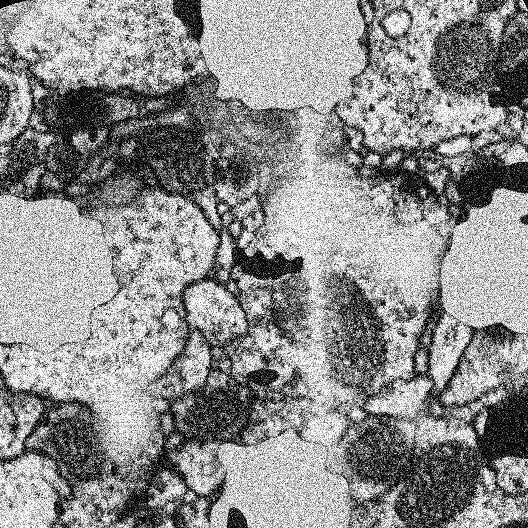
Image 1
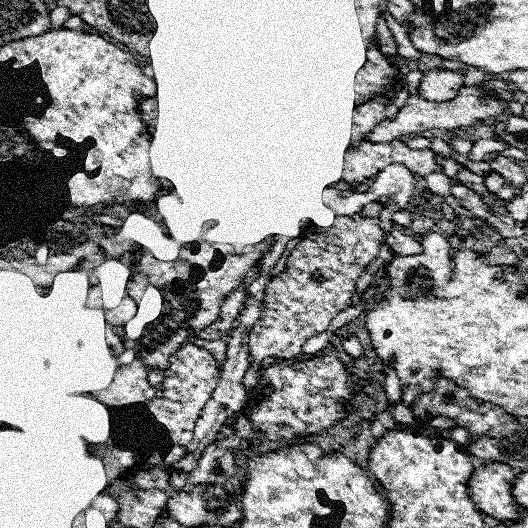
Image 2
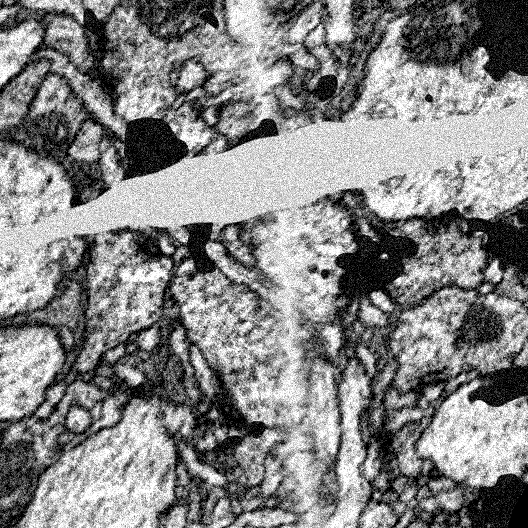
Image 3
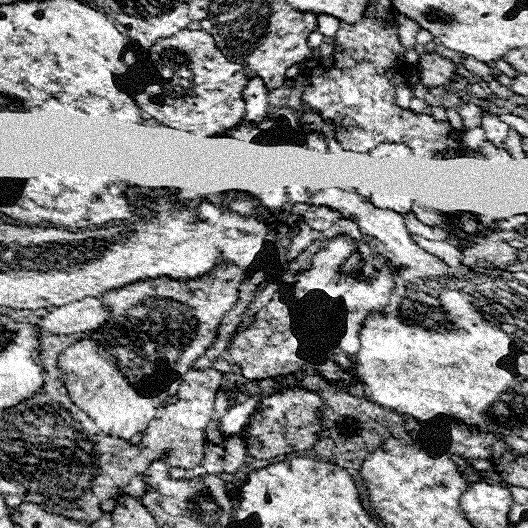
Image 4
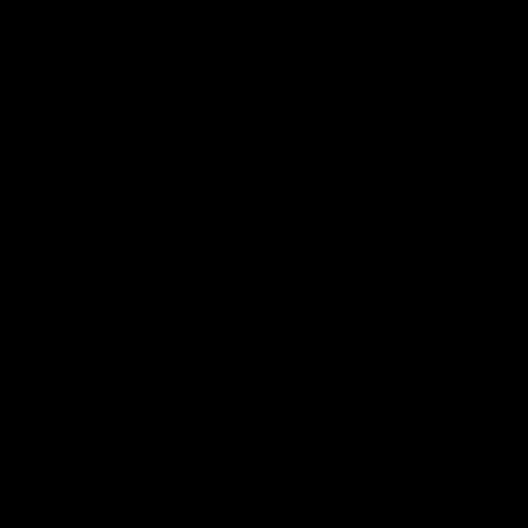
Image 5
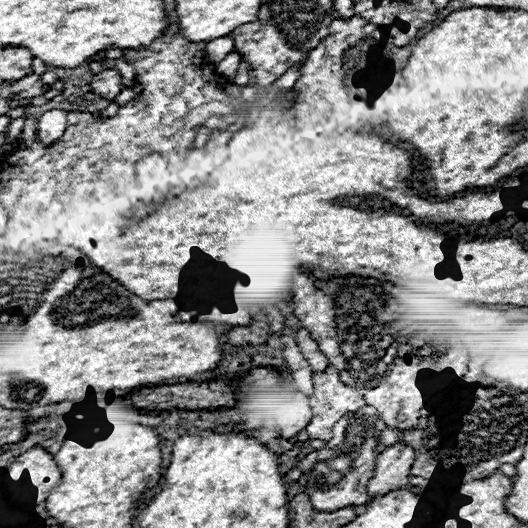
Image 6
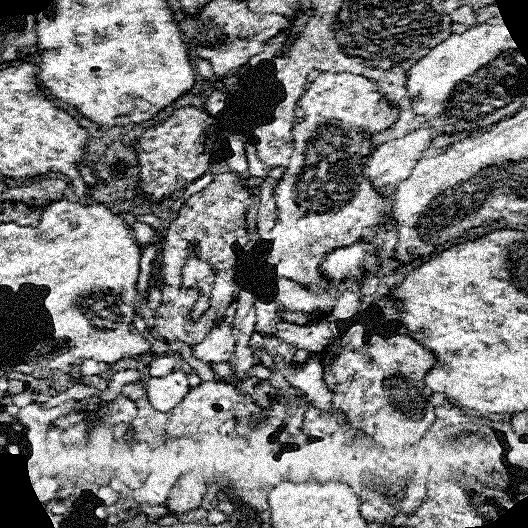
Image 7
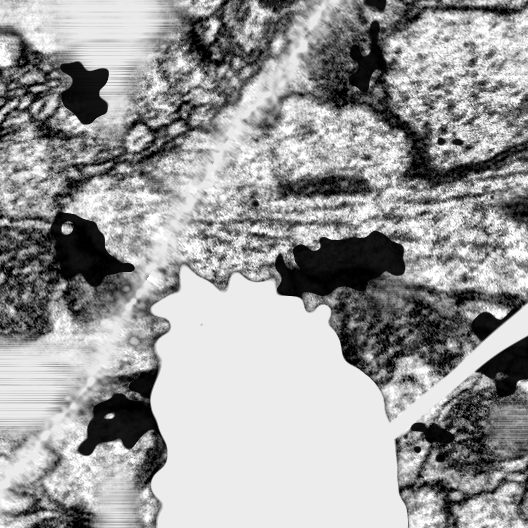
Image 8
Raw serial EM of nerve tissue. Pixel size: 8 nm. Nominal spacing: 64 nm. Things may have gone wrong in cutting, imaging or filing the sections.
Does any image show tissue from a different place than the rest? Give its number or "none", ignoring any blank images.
1

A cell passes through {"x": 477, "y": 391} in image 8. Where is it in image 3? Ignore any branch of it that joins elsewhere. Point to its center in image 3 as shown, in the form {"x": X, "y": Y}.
{"x": 173, "y": 13}

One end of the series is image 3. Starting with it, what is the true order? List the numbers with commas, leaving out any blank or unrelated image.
3, 2, 7, 4, 6, 8

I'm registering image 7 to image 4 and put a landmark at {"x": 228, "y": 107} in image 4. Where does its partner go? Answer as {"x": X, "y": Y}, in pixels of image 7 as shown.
{"x": 342, "y": 381}

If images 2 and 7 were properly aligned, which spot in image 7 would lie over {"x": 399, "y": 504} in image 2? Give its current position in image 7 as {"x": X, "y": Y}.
{"x": 33, "y": 97}

